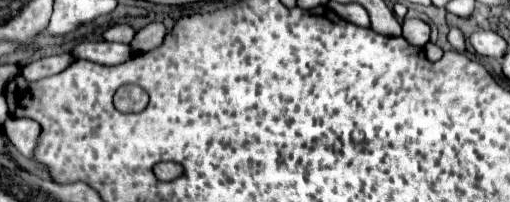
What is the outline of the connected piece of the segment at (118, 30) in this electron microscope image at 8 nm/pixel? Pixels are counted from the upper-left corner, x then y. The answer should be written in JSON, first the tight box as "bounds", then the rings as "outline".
{"bounds":[104,25,134,45],"outline":[[[112,25],[110,29],[104,31],[104,37],[114,37],[118,43],[126,43],[130,45],[134,39],[134,29],[130,25]]]}

